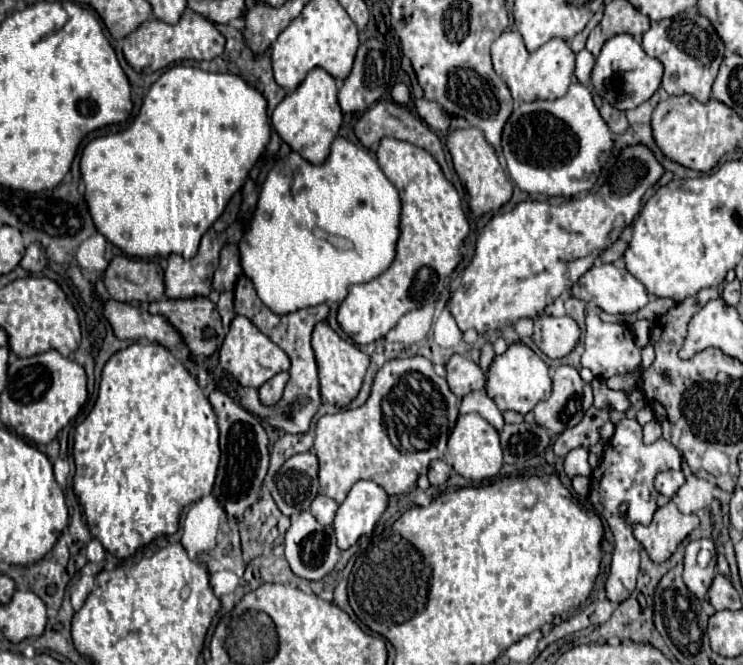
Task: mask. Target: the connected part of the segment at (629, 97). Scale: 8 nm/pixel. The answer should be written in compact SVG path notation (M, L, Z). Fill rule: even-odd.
M622 33L606 41L600 55L596 57L596 65L592 71L592 85L596 87L600 97L604 97L614 107L626 111L642 105L656 93L662 81L662 73L664 73L662 63L654 57L648 57L634 37Z

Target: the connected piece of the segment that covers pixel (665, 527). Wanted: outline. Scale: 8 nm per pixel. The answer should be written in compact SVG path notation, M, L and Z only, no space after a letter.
M670 501L654 513L650 525L634 525L634 537L642 543L654 563L664 563L684 541L684 537L698 527L696 515L684 515Z

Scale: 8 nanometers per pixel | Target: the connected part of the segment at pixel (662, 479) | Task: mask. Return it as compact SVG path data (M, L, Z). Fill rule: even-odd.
M664 471L664 473L658 473L658 477L656 477L656 489L662 495L672 497L682 487L684 481L686 481L684 471Z

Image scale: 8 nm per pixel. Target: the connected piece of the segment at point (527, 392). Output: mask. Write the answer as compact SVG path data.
M514 343L504 355L498 355L486 375L486 391L500 411L512 409L522 415L530 413L534 405L552 393L552 381L548 375L548 365L524 343Z

